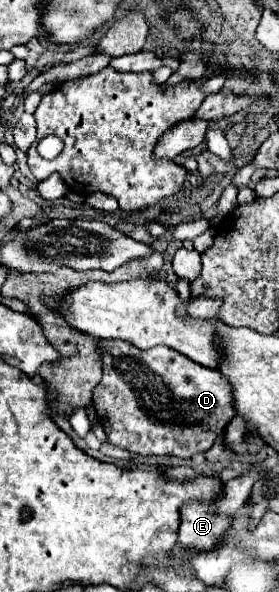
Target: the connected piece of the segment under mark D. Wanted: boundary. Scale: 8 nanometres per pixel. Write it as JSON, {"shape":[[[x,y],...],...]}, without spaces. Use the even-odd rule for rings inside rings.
{"shape":[[[98,340],[96,348],[100,348],[102,354],[102,380],[94,388],[94,410],[114,446],[126,448],[138,456],[168,454],[190,458],[196,452],[212,448],[216,438],[224,432],[228,420],[234,416],[234,394],[218,370],[200,366],[166,346],[140,350],[124,340]]]}

